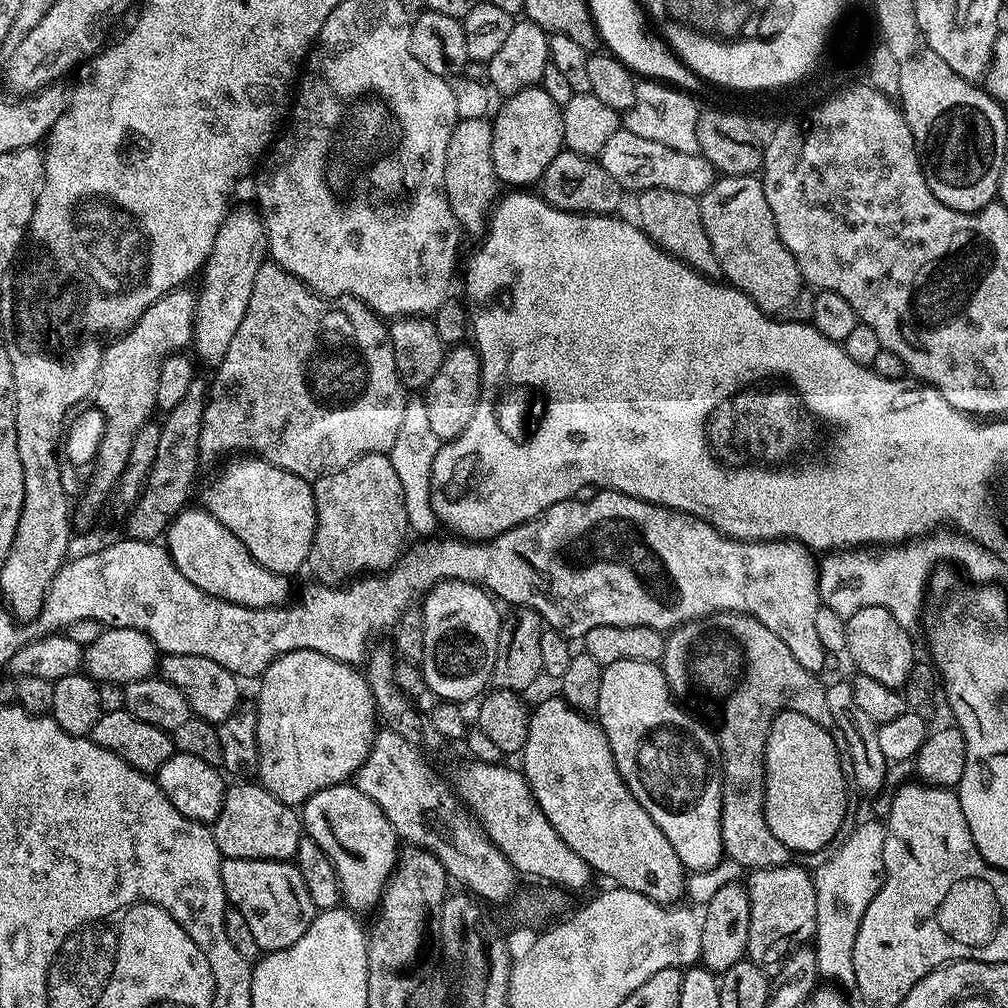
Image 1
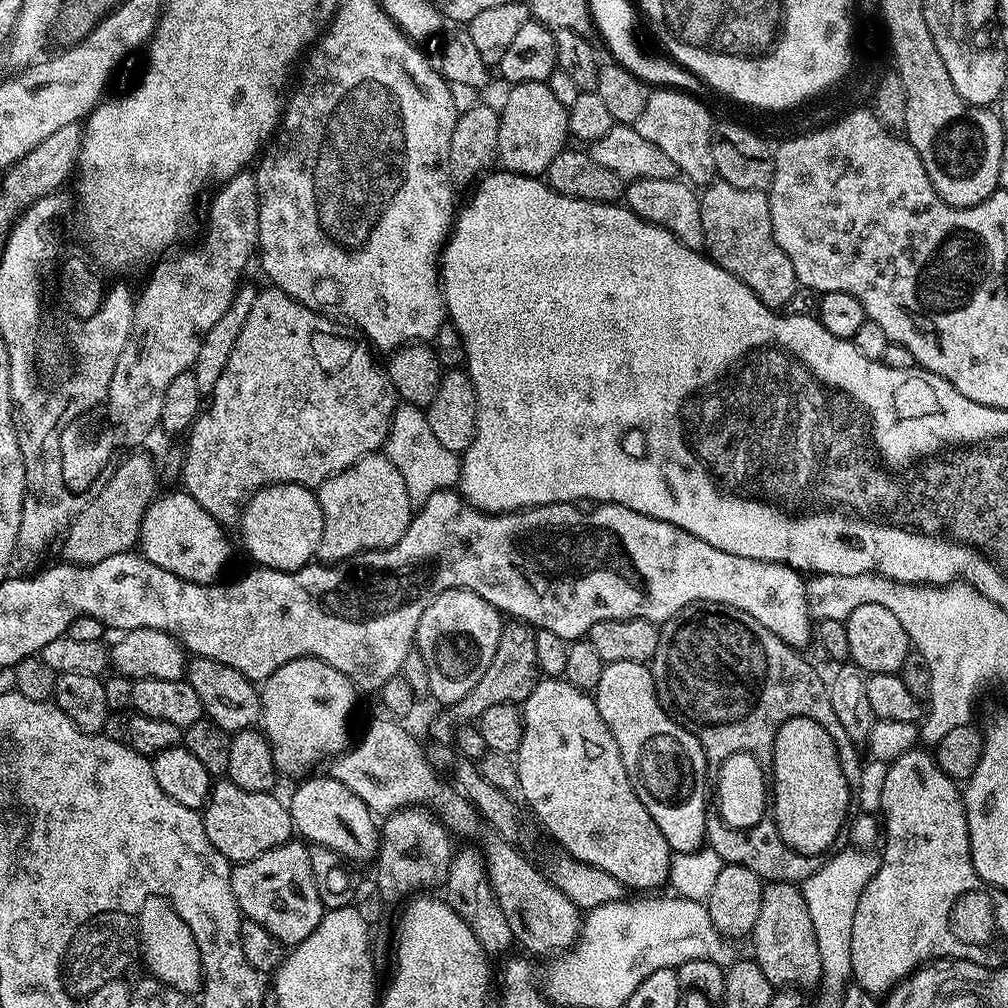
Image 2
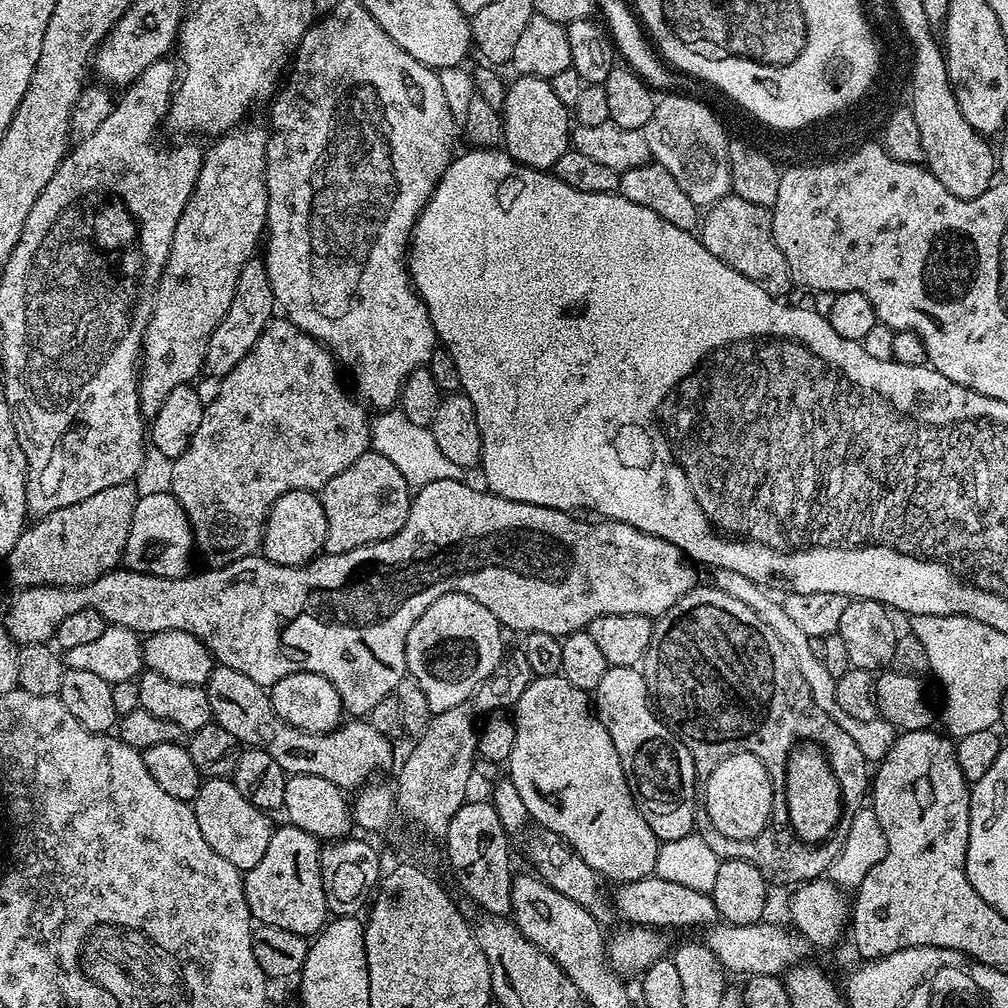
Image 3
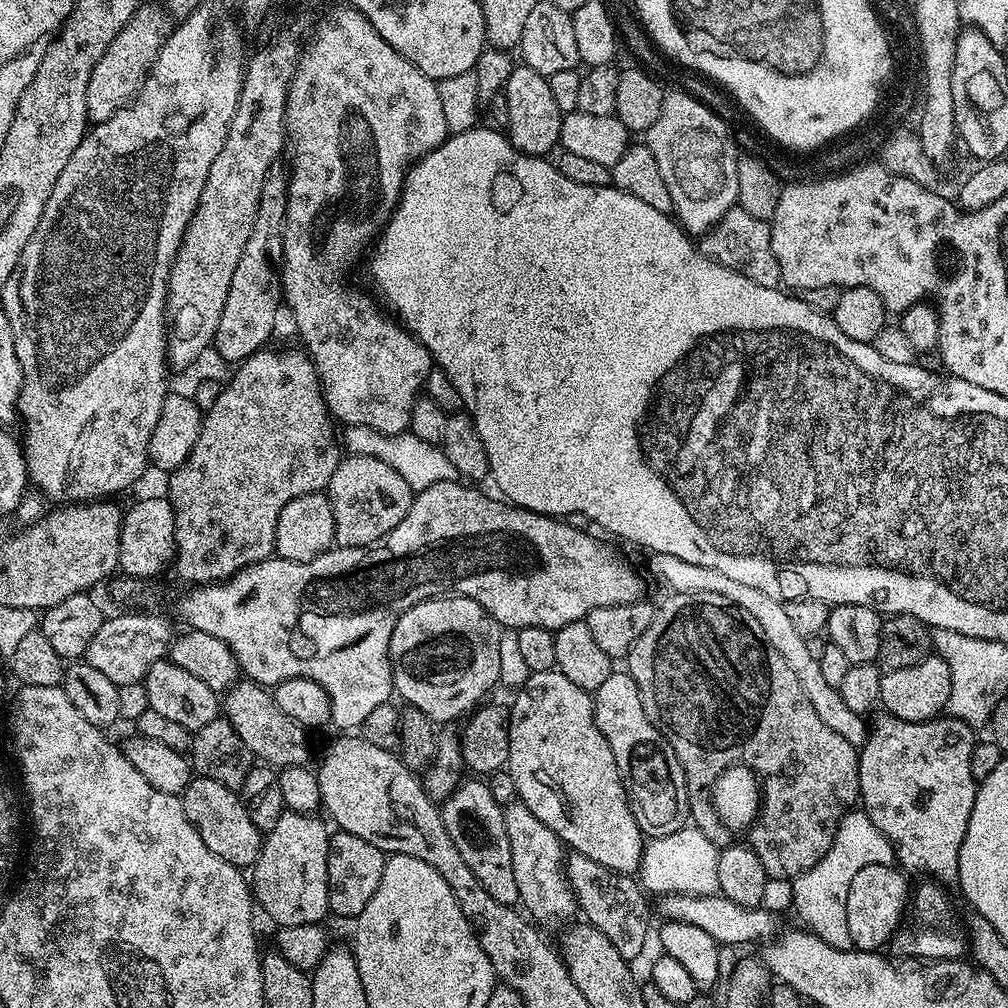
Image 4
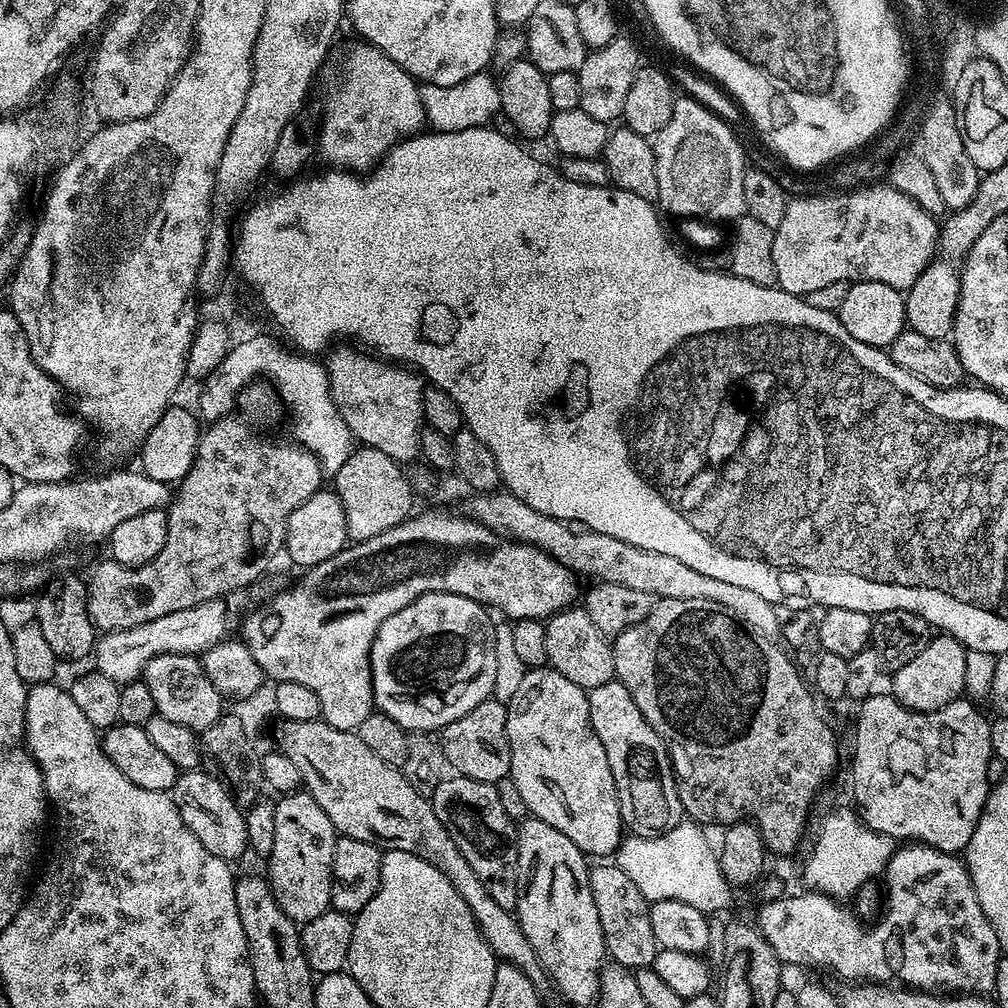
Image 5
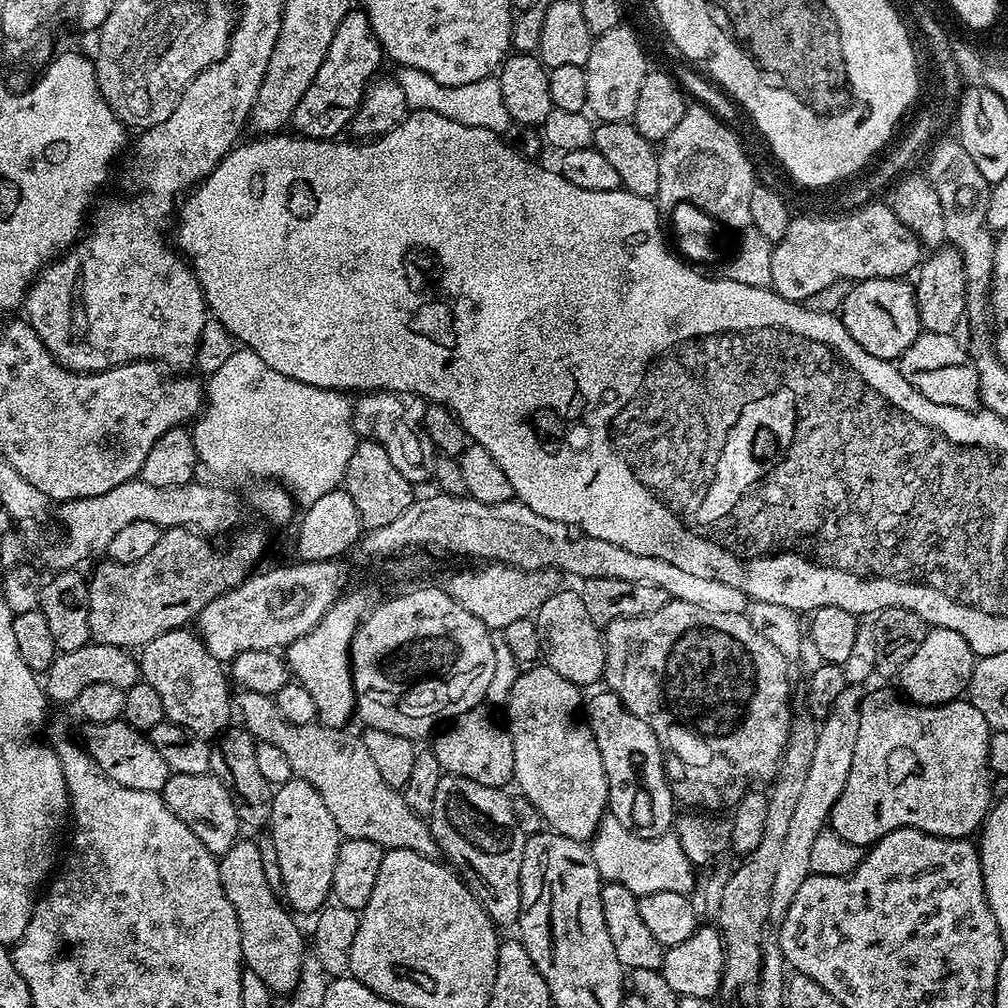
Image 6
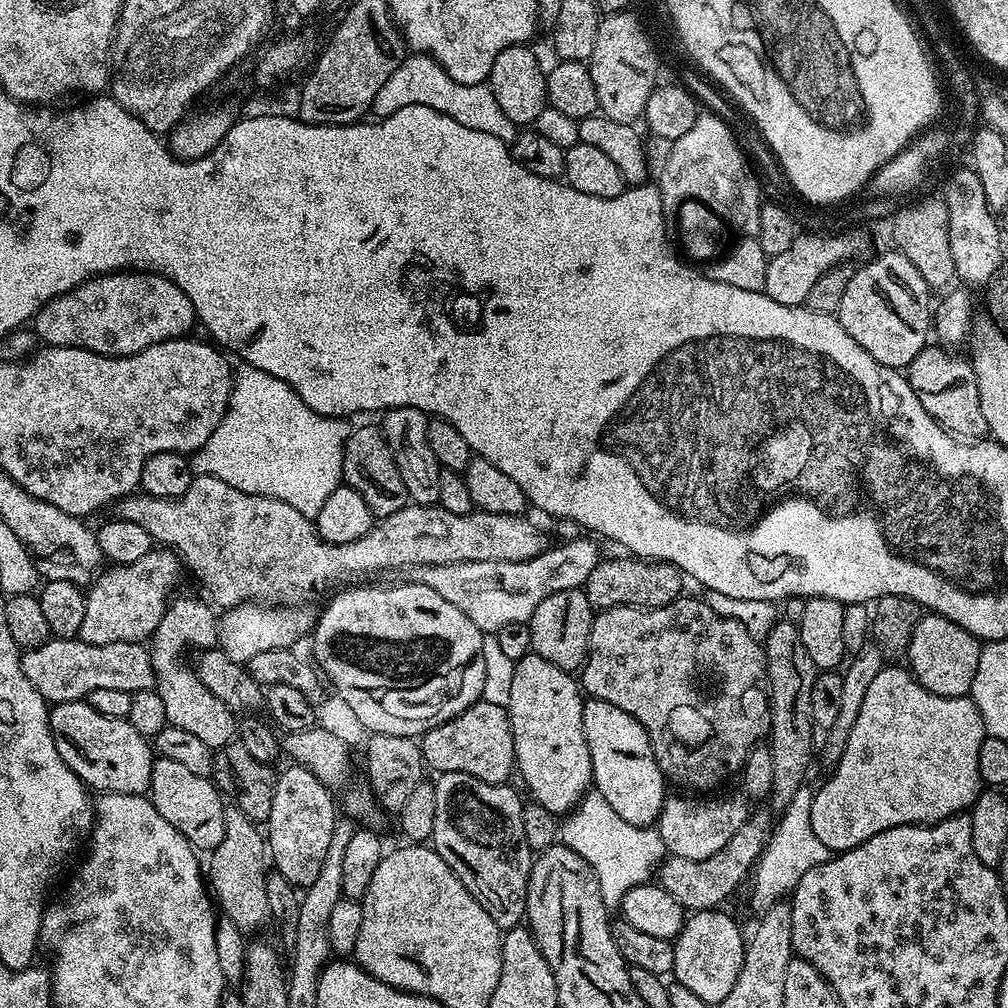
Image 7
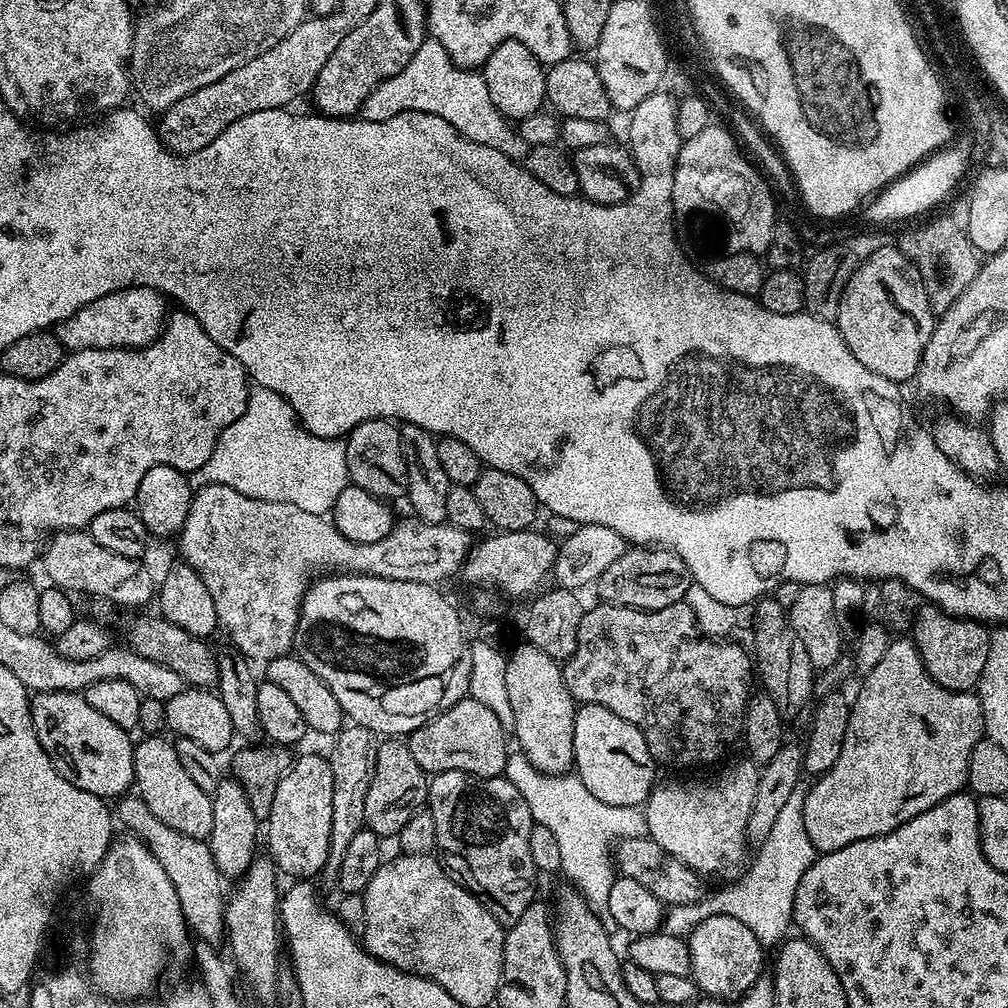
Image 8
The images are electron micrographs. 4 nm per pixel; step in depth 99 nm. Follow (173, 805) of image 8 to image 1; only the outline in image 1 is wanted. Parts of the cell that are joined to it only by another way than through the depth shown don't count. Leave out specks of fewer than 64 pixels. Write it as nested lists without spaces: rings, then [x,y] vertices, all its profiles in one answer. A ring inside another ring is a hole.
[[[236,782],[224,793],[218,818],[212,821],[212,837],[221,857],[233,860],[291,861],[302,839],[302,816],[293,805],[284,804],[259,782]]]

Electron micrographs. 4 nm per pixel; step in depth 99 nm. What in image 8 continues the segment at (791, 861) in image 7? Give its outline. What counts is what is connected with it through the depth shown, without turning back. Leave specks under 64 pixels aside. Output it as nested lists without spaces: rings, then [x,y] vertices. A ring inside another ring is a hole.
[[[801,782],[794,786],[790,799],[782,805],[774,826],[770,829],[770,838],[759,845],[756,861],[747,865],[746,871],[739,877],[738,882],[729,883],[721,892],[705,895],[696,904],[687,904],[677,908],[669,907],[662,925],[663,931],[675,936],[687,937],[693,928],[711,916],[726,914],[730,918],[738,918],[742,926],[747,926],[758,938],[758,942],[765,946],[779,945],[789,935],[784,925],[792,920],[794,894],[798,890],[798,882],[802,882],[802,874],[810,870],[810,866],[817,858],[817,850],[806,834],[806,826],[802,818],[804,799],[809,785]]]

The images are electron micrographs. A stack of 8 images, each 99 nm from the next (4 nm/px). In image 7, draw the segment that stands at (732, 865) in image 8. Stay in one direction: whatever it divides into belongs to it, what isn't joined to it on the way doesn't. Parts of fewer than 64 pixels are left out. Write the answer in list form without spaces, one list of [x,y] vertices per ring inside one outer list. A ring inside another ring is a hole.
[[[740,794],[724,796],[721,800],[691,800],[688,796],[669,795],[660,811],[658,831],[671,855],[701,860],[718,854],[718,850],[734,838],[734,830],[742,826],[749,811],[749,801]]]

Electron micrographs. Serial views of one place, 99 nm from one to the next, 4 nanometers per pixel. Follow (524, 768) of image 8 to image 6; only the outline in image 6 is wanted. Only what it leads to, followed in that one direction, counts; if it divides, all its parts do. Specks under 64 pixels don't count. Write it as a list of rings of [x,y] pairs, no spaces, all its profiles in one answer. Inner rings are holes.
[[[606,814],[590,844],[600,877],[607,883],[622,884],[638,898],[658,894],[658,890],[691,893],[696,884],[694,865],[682,850],[680,839],[674,832],[667,832],[656,839],[644,839],[634,834],[618,818]]]

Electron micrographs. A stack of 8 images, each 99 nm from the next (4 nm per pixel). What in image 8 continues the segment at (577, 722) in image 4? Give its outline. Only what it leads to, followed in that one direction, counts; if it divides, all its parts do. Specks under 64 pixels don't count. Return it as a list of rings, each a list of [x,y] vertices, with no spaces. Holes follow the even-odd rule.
[[[521,642],[514,648],[506,656],[506,685],[514,714],[514,740],[516,736],[519,751],[546,776],[567,773],[573,767],[574,718],[578,705],[570,690],[566,690],[564,669],[550,654],[542,654],[538,646]]]

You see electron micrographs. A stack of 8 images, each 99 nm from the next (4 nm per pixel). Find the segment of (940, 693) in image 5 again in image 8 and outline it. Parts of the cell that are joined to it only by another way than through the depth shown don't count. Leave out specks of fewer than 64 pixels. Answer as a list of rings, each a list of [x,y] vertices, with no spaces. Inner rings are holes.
[[[924,606],[916,614],[910,639],[934,682],[951,692],[972,692],[982,678],[986,654],[990,654],[989,629],[979,620],[952,616],[939,606]]]

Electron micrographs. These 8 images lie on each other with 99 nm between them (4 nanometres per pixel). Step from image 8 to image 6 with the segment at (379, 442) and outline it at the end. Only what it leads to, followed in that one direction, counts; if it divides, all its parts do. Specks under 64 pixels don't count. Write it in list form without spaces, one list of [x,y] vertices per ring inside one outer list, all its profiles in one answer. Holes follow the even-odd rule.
[[[367,438],[361,439],[354,454],[350,454],[342,487],[350,494],[350,498],[354,498],[354,506],[358,506],[358,518],[365,529],[394,522],[394,518],[406,511],[414,499],[414,486],[402,478],[402,474],[398,474],[394,462],[390,462],[390,454],[386,454],[378,442]]]

